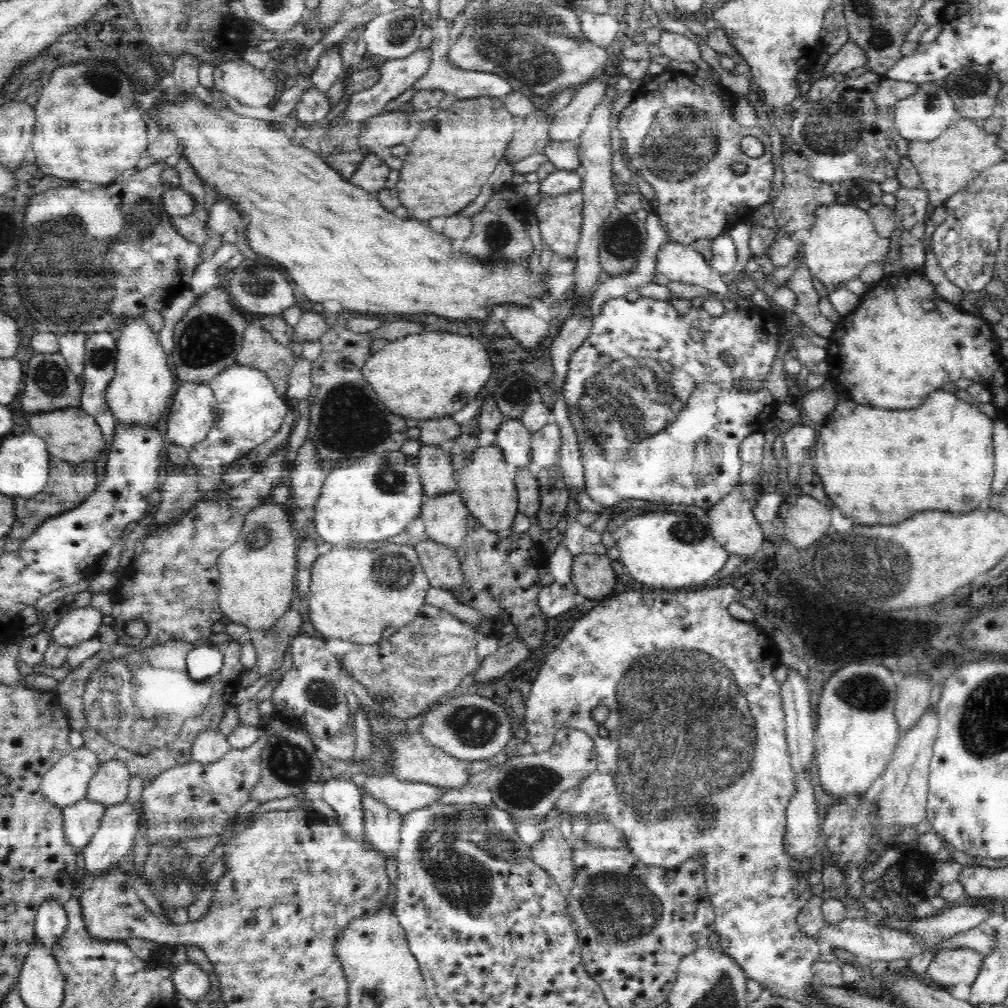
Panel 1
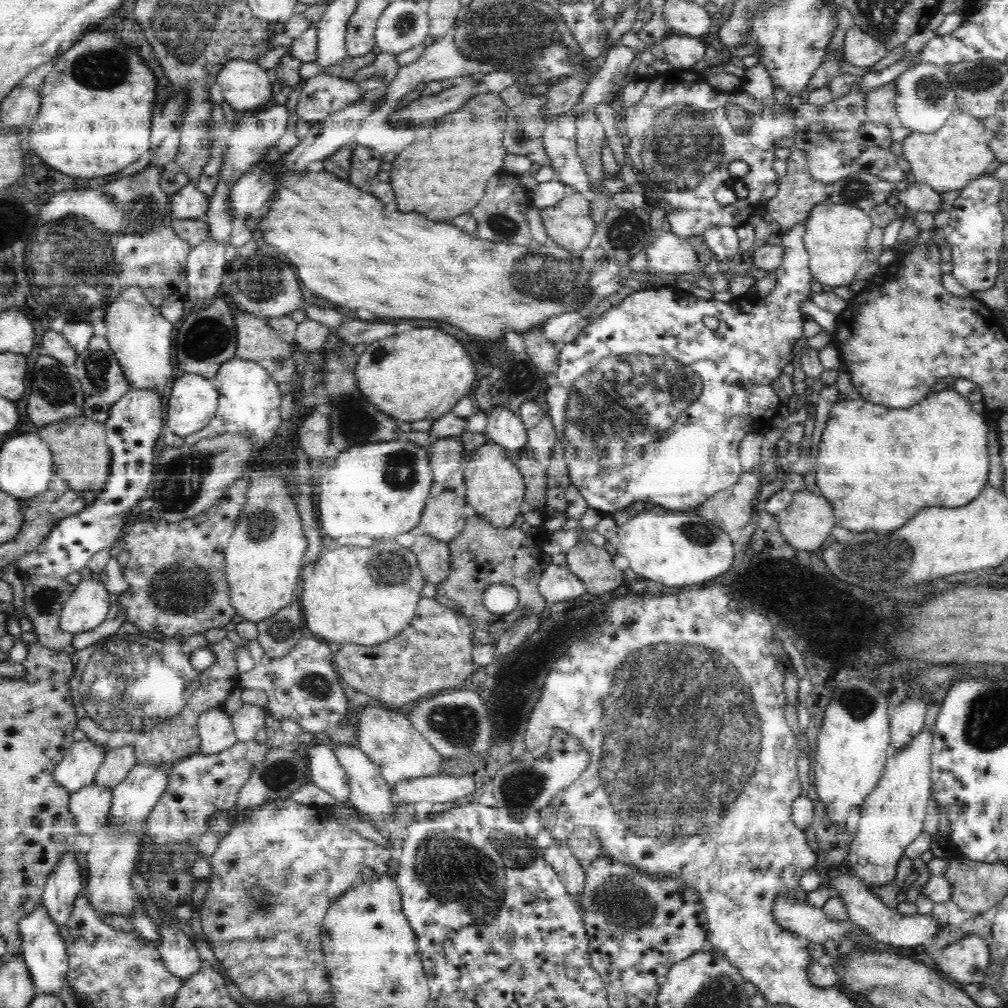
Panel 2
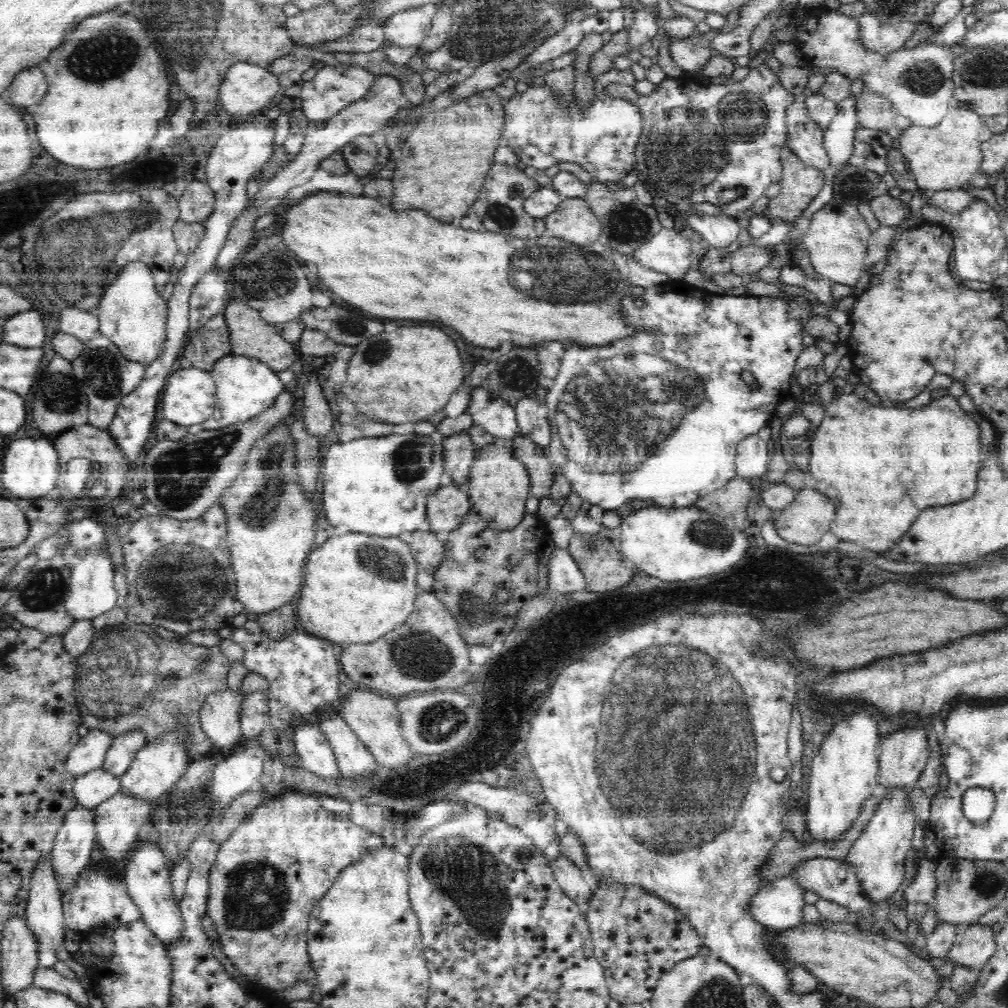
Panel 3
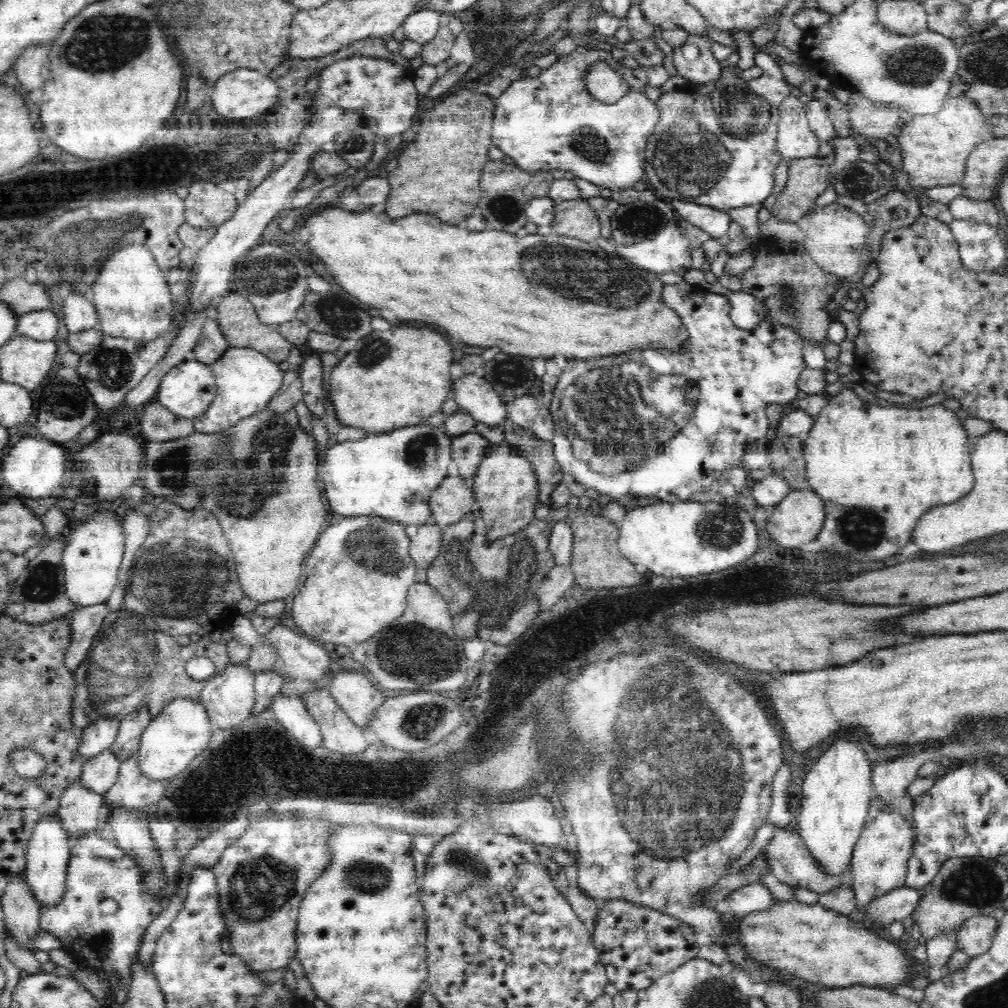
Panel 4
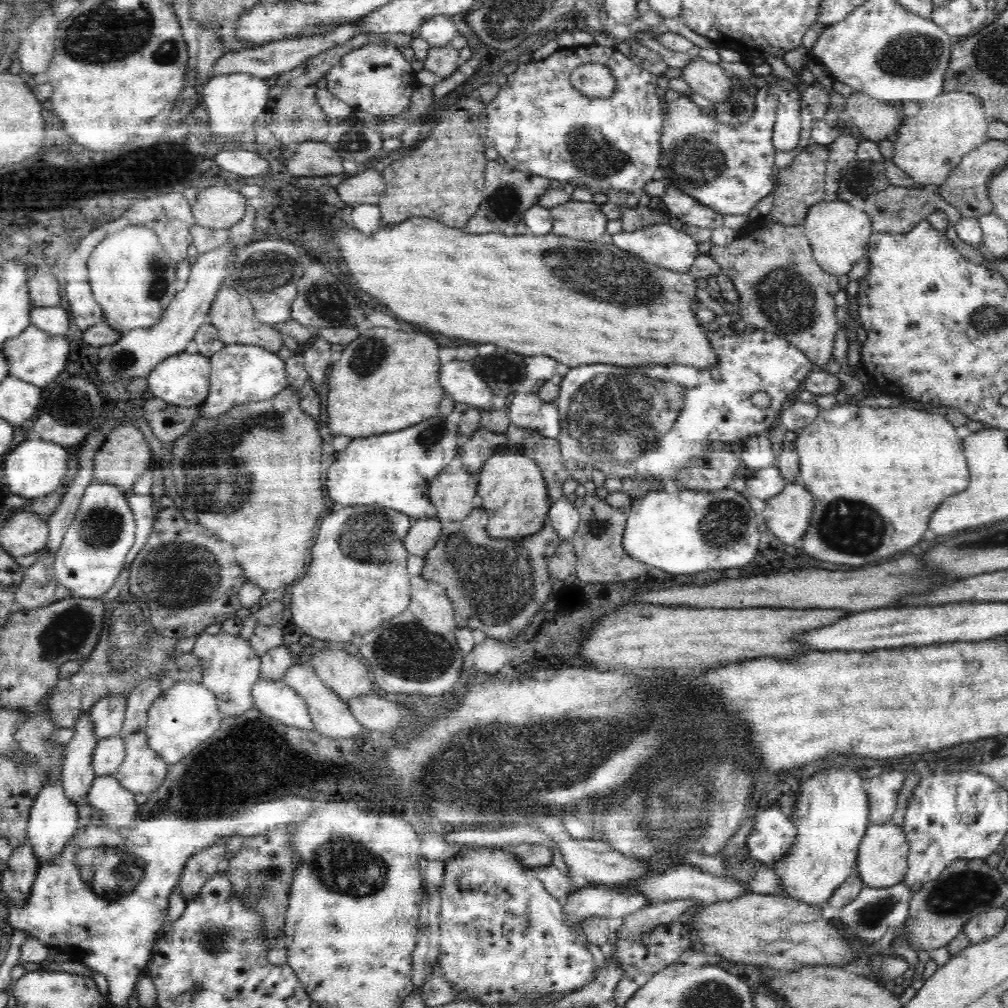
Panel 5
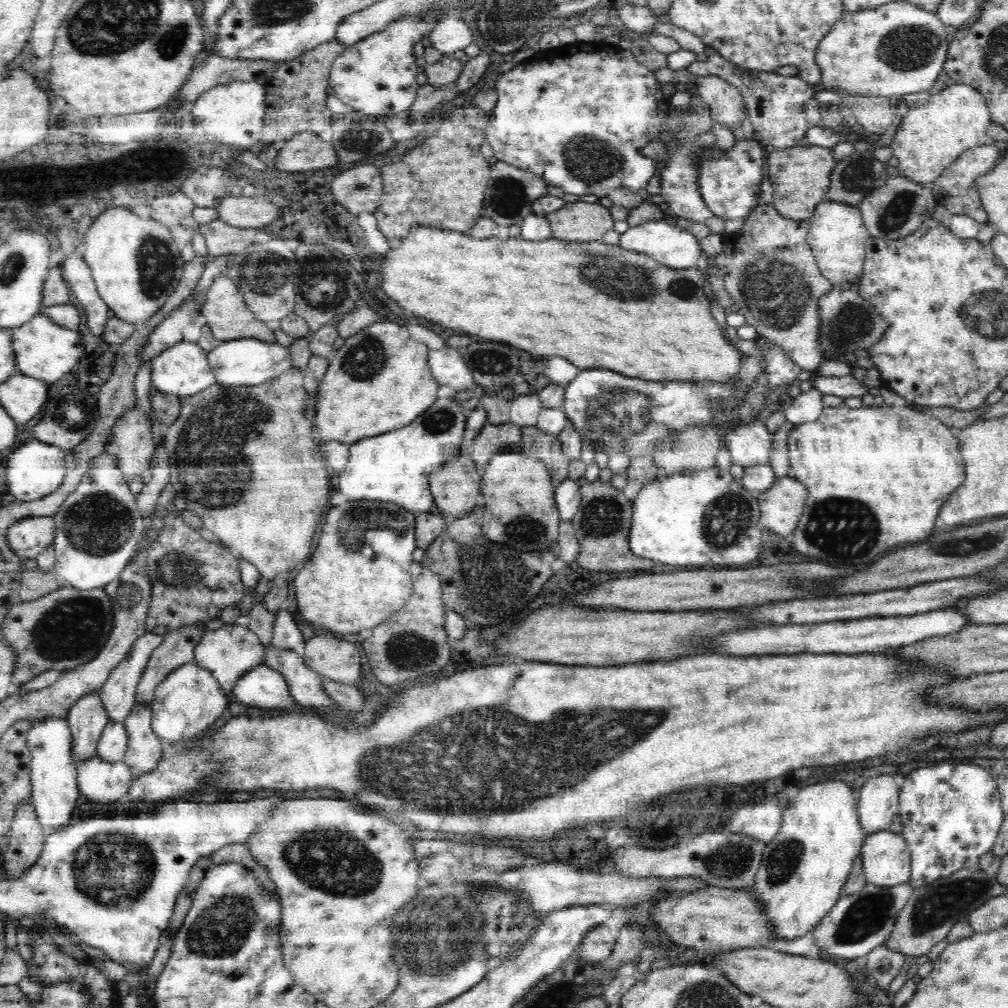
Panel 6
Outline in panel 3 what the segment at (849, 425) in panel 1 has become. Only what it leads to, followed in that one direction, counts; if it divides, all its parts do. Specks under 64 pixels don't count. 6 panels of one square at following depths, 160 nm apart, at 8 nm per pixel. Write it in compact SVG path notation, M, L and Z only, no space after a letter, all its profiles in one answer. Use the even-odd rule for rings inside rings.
M840 391L824 408L824 418L811 442L809 472L818 480L818 492L836 504L836 518L830 530L840 540L886 552L906 534L924 508L955 504L974 496L984 460L979 417L964 411L957 398L936 394L922 408L900 408L872 404L854 393Z

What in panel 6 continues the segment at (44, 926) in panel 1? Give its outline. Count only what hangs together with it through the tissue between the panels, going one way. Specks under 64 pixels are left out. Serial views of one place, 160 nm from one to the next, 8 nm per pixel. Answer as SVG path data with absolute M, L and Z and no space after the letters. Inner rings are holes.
M99 692L80 697L70 708L66 720L72 733L71 751L75 764L97 756L99 738L110 722Z

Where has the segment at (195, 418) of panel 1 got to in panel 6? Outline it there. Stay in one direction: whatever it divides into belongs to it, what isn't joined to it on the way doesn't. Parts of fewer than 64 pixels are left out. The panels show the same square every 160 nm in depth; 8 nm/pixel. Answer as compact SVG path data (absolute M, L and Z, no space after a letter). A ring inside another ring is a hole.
M179 342L151 360L151 386L159 392L178 397L194 396L214 383L215 376L207 359L207 351L196 343Z

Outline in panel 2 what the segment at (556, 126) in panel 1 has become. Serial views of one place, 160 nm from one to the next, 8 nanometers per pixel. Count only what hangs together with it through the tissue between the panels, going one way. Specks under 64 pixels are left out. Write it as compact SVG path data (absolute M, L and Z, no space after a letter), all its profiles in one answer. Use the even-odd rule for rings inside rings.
M617 44L615 47L610 47L604 64L588 81L580 100L576 102L573 108L574 116L594 111L599 104L604 103L613 92L612 88L616 86L616 82L627 74L630 63L635 58L635 52L626 46Z

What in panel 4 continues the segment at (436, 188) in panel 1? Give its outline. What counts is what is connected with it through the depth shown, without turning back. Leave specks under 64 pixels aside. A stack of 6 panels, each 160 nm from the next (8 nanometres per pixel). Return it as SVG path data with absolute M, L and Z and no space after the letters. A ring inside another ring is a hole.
M459 89L444 102L424 112L421 116L416 138L408 144L408 148L404 148L404 152L398 158L398 168L390 172L387 178L390 180L392 192L384 206L385 212L392 218L402 218L412 212L426 212L426 214L434 214L436 218L445 223L456 224L476 208L482 196L482 190L478 184L480 184L482 168L490 160L488 150L492 146L494 98L490 95L479 94L475 89Z

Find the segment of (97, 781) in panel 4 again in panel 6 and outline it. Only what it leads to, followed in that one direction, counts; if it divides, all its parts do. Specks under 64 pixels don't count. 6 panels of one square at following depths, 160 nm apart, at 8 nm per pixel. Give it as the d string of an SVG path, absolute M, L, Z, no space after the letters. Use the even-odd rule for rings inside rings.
M110 721L102 731L97 744L97 756L108 762L119 763L123 760L129 743L125 722Z

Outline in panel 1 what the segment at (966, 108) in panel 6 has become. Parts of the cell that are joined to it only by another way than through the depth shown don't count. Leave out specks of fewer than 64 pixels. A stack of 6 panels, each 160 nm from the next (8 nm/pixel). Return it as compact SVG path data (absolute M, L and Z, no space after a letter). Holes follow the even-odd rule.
M964 117L956 118L936 140L909 142L908 157L916 167L923 187L928 191L931 210L970 184L979 172L1004 161L1006 151L997 142L997 134L986 133L978 121Z

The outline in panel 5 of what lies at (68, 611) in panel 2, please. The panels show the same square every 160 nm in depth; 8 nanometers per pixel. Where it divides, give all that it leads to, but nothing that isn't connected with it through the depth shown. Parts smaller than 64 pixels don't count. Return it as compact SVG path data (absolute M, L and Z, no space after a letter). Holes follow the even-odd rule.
M93 480L84 492L77 516L54 554L53 565L60 585L80 598L99 598L108 593L118 581L125 558L135 543L135 524L125 491L118 485Z

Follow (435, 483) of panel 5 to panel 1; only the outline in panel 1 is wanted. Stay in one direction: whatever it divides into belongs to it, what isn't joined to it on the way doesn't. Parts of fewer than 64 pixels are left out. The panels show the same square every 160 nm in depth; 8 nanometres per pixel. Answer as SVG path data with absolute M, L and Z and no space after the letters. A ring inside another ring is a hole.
M458 491L426 499L420 518L429 539L438 544L456 549L466 538L470 515Z

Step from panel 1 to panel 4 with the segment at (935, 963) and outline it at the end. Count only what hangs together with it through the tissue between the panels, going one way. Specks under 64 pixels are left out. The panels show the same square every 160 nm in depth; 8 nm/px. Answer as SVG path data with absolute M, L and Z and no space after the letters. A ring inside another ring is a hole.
M990 915L968 918L956 933L957 949L970 958L985 954L991 948L998 926L998 920Z

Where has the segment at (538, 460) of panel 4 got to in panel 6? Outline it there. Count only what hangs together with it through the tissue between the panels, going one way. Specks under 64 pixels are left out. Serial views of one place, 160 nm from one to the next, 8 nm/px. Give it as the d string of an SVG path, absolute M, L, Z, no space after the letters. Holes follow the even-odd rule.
M537 425L521 426L521 453L530 458L540 460L550 472L552 485L558 487L568 476L571 460L562 452L562 444L558 436L547 434Z

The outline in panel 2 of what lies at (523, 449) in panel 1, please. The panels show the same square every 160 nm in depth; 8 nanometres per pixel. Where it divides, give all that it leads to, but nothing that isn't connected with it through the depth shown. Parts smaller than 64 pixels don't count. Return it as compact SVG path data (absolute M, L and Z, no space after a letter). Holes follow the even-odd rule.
M494 406L486 417L486 435L489 442L502 446L513 458L520 449L528 447L527 428L520 416L503 406Z

